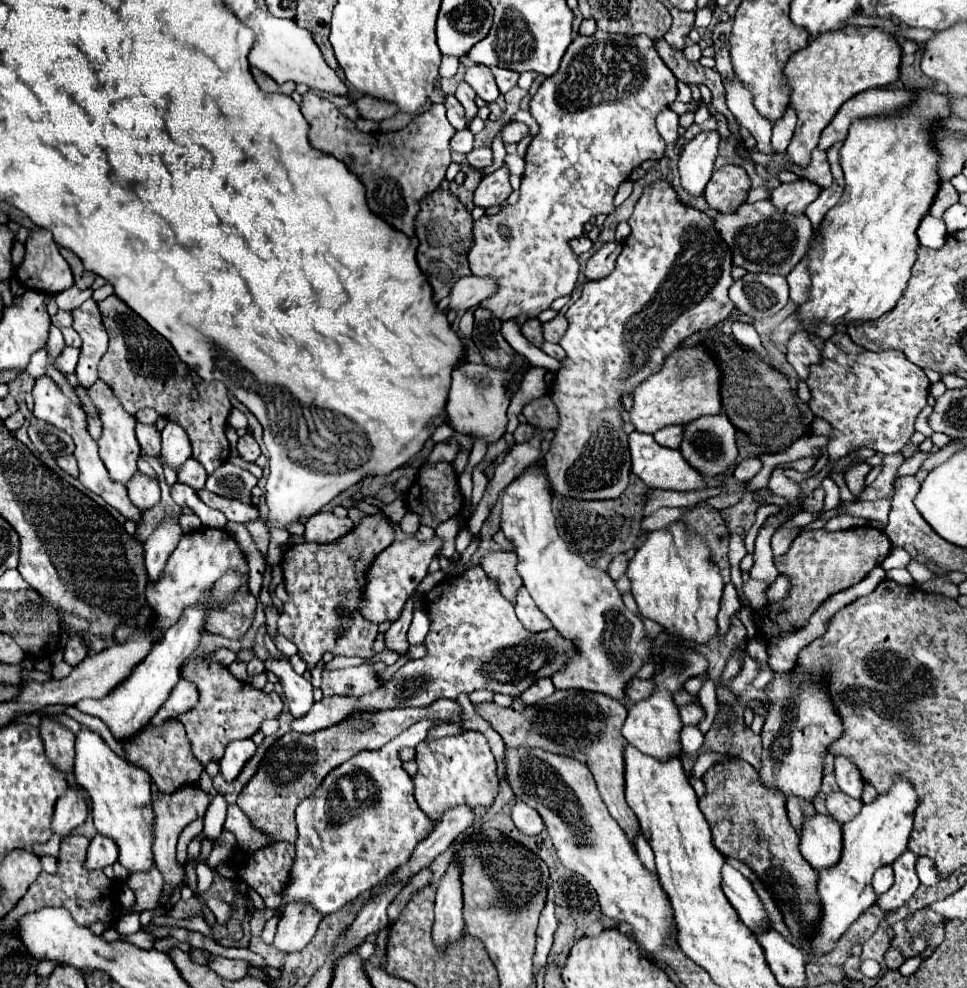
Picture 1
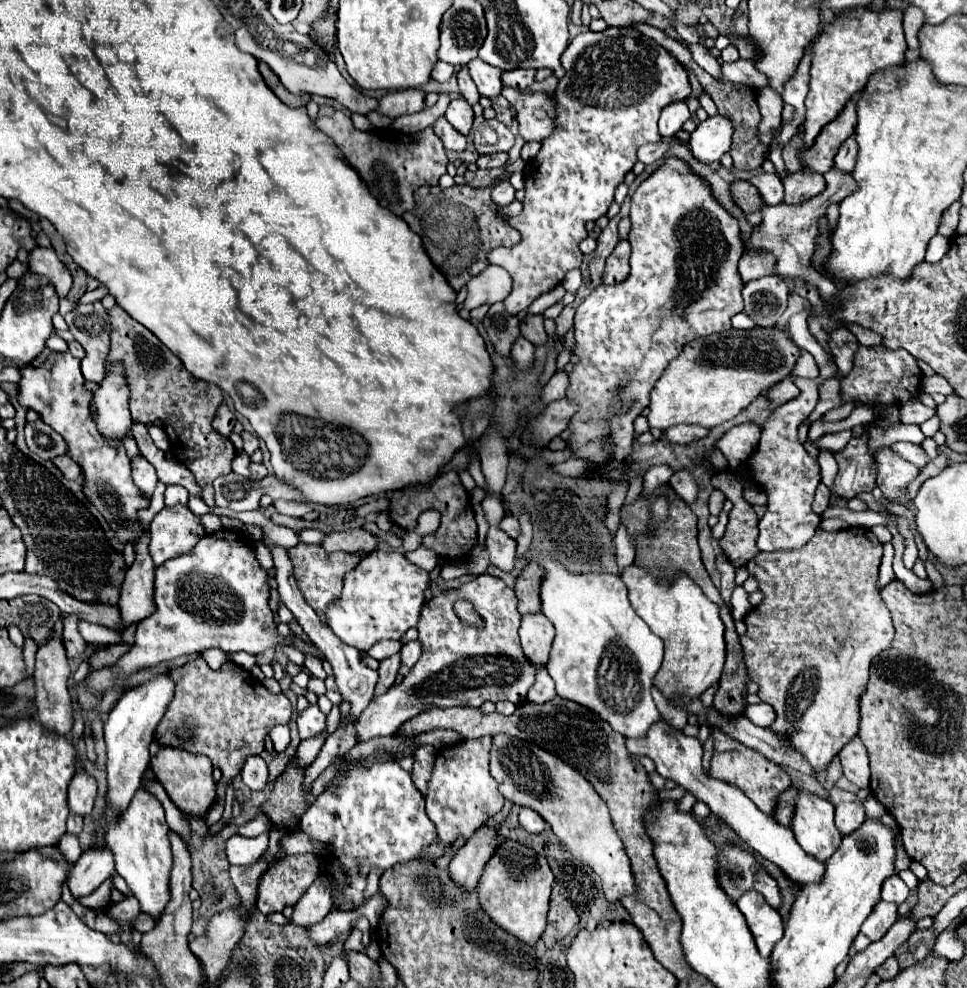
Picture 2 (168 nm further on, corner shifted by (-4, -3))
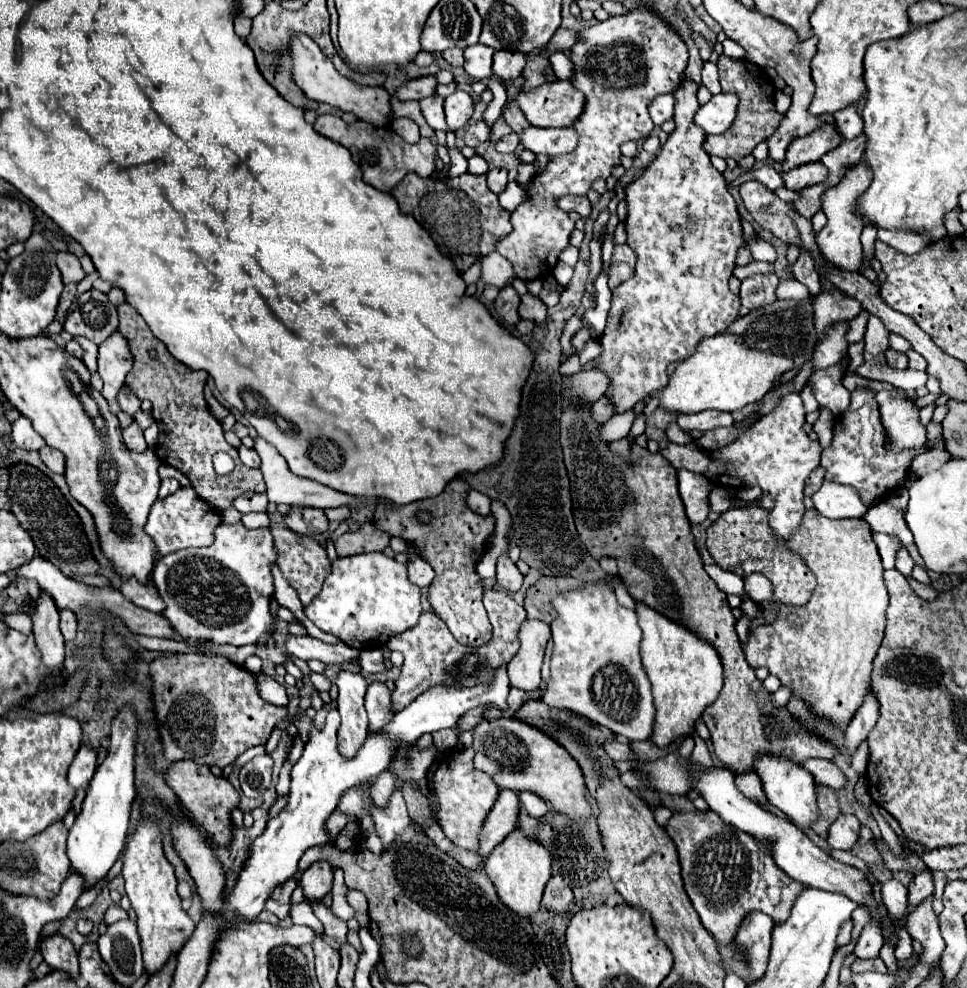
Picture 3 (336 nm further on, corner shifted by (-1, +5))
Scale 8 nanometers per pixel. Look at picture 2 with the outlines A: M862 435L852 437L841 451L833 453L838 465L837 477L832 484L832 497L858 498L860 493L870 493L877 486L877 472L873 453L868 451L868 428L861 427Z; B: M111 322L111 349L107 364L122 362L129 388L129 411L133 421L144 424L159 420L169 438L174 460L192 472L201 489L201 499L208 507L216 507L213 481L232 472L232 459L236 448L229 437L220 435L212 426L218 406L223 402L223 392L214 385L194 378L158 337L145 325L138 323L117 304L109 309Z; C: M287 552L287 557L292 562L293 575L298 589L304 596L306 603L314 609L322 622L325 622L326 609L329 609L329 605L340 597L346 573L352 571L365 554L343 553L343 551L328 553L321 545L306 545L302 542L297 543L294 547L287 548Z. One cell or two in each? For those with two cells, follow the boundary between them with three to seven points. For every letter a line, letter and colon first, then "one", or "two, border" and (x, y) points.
A: one
B: one
C: one

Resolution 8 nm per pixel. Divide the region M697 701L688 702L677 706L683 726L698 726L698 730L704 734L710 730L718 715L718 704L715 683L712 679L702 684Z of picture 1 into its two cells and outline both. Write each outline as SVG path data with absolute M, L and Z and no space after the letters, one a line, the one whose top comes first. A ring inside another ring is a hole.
M712 679L707 680L702 684L701 690L698 693L697 700L700 702L700 705L704 708L704 712L706 712L706 716L702 720L700 720L700 724L698 724L698 730L704 734L710 730L711 725L714 724L716 719L716 715L718 715L718 704L719 701L717 699L716 691L715 691L715 683Z
M698 700L688 702L688 704L682 706L677 706L677 708L683 726L690 726L690 724L692 726L698 726L701 722L700 720L706 716L706 712L704 712L705 710Z

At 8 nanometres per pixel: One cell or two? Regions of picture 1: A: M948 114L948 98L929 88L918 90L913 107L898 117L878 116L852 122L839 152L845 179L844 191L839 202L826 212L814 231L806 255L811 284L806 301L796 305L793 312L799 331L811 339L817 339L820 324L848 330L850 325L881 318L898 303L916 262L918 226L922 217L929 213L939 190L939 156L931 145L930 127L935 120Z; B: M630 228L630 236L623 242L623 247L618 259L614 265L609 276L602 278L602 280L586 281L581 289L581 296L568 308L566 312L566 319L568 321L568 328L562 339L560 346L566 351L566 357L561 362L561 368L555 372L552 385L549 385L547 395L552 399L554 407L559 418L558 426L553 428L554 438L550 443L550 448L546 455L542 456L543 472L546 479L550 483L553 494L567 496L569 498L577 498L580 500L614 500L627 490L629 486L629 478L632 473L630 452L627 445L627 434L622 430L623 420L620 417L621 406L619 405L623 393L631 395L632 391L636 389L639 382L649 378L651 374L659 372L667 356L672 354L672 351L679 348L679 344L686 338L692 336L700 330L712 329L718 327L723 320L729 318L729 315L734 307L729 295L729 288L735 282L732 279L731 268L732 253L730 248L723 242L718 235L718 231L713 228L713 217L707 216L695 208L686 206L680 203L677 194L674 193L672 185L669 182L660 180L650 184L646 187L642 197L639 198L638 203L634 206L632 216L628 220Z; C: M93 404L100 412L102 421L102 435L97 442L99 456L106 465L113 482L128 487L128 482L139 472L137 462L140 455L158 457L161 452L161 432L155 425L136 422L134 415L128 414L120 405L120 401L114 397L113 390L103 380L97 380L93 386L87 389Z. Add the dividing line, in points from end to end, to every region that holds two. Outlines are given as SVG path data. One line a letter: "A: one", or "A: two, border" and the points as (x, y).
A: one
B: one
C: two, border (137, 423), (134, 426), (134, 433), (141, 454)

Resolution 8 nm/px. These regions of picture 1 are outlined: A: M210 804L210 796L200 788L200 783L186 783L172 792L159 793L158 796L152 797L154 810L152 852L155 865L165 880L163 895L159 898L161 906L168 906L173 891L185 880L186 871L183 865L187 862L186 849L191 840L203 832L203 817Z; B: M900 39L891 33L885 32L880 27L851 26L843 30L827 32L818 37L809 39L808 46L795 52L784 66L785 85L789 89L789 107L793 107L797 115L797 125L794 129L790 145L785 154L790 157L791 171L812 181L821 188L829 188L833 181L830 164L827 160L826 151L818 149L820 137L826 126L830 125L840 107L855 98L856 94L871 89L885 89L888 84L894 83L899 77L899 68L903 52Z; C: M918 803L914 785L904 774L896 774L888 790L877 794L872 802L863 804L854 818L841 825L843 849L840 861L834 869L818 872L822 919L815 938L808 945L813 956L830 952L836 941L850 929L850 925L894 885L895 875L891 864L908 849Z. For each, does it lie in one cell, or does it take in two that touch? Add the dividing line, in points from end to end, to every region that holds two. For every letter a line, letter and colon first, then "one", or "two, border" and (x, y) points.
A: two, border (202, 818), (197, 817), (190, 821), (179, 834), (175, 853), (176, 861), (182, 865)
B: two, border (817, 148), (810, 155), (809, 163), (805, 168), (792, 163)
C: two, border (890, 865), (883, 864), (873, 873), (871, 886), (873, 894), (877, 898)

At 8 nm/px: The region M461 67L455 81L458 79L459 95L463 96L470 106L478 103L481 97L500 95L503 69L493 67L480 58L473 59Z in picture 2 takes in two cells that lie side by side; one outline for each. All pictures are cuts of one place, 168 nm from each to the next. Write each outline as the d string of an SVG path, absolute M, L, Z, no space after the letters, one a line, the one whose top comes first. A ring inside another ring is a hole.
M480 58L473 59L467 64L474 84L481 97L495 97L500 95L502 84L503 69L493 67Z
M463 65L461 67L460 71L458 71L455 76L455 81L458 79L458 87L460 87L460 91L458 91L458 93L463 96L463 99L466 99L466 101L470 103L470 106L473 106L475 103L478 103L481 96L476 88L476 84L474 84L474 81L470 76L467 65Z

